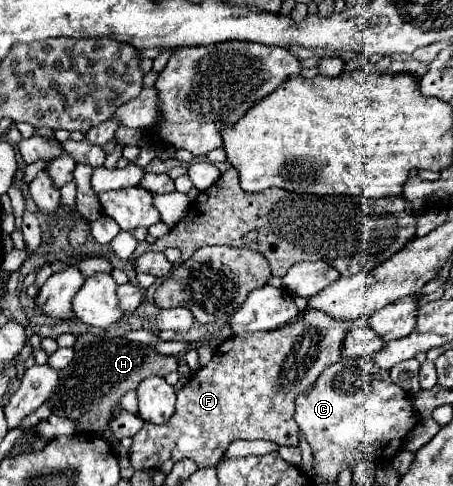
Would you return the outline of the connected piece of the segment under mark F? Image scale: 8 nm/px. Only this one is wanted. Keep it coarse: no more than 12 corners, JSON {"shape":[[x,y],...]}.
{"shape":[[310,310],[220,344],[134,470],[298,446],[294,400],[362,320]]}

